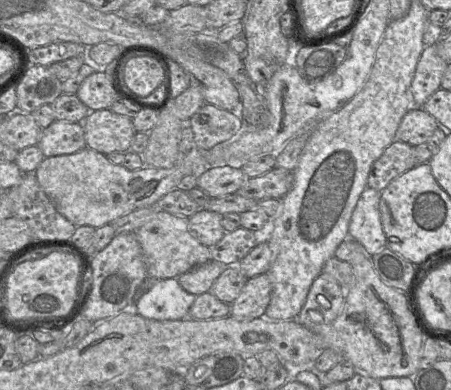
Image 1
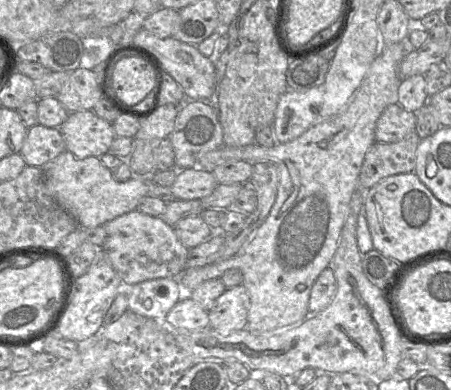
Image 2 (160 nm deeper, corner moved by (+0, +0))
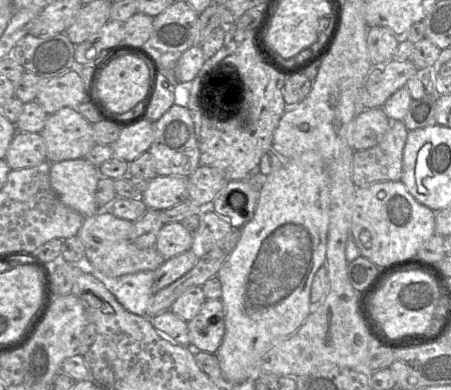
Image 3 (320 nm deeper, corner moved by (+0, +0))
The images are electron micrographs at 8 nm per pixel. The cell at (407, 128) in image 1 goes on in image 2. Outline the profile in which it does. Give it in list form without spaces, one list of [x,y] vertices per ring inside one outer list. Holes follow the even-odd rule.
[[[398,103],[388,105],[380,115],[375,128],[375,141],[392,143],[415,131],[416,115]]]

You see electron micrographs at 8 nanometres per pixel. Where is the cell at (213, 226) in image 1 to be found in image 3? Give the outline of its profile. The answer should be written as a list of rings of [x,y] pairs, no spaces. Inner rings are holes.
[[[181,222],[164,224],[158,233],[155,247],[166,260],[190,250],[193,233]]]

